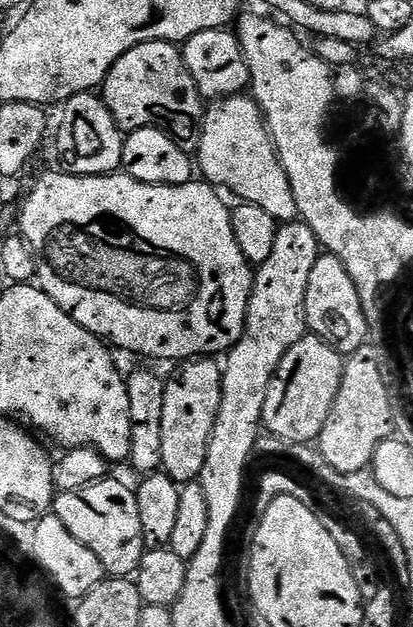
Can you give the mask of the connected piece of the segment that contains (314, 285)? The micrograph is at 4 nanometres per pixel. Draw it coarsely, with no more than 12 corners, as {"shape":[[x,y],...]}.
{"shape":[[320,253],[305,288],[308,331],[346,356],[369,342],[361,291]]}

